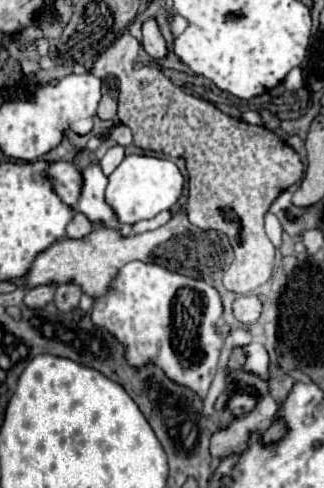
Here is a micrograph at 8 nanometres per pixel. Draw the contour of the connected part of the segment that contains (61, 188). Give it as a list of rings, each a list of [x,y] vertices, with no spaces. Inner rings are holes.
[[[56,162],[50,166],[48,176],[62,202],[74,208],[82,192],[82,170],[70,162]]]

